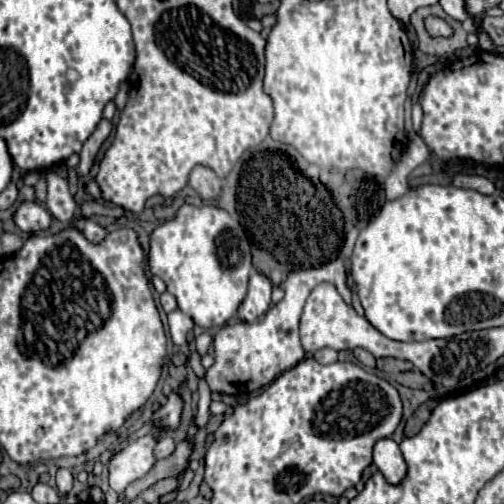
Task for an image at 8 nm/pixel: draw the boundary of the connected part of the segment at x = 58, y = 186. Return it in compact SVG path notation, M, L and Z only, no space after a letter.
M47 172L47 200L45 206L47 210L61 222L71 222L73 212L75 212L75 200L67 188L67 180L59 178L55 172Z

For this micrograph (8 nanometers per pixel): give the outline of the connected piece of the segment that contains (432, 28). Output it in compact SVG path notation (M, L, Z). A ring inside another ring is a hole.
M429 16L427 22L425 22L425 26L427 26L427 30L429 30L431 36L451 36L453 34L451 26L445 20L441 20L441 18Z

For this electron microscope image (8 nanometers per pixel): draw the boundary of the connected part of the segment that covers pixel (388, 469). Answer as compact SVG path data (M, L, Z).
M393 438L377 440L373 448L373 464L383 472L383 476L391 484L399 484L407 472L407 464L401 456L399 444Z

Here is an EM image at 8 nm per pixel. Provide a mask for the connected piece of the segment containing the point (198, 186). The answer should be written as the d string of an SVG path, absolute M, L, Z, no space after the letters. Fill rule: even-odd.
M195 166L189 174L189 184L197 190L197 194L205 200L211 202L213 198L217 198L221 194L221 186L223 180L207 166Z

